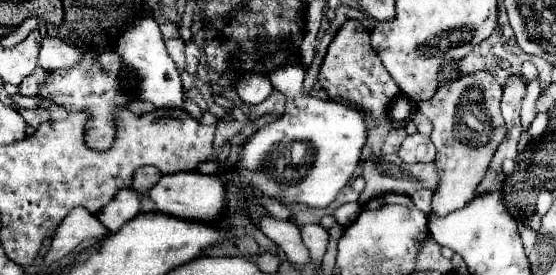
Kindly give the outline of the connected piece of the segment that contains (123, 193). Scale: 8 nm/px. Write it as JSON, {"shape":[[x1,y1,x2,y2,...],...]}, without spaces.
{"shape":[[134,187,118,189,110,203,98,211,98,219,102,221,102,225,106,225,108,231,118,231,126,221,130,221,140,211,140,203,142,193]]}

